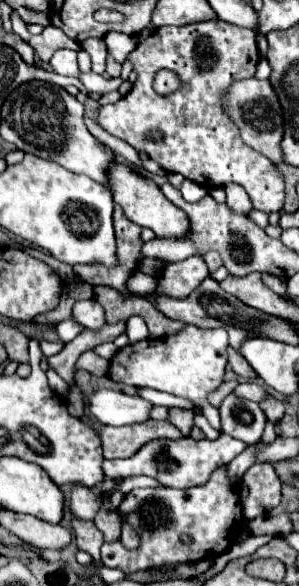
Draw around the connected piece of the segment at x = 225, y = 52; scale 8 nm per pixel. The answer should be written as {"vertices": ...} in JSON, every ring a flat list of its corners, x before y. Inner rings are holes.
{"vertices":[[215,18,187,26,161,26,137,44,129,60,133,62,137,80,131,92,119,102,97,110,97,124,131,144,137,152,145,152,167,172,179,172,205,188,219,188,229,182,241,184,251,196,255,210,267,214,281,212,283,176,271,160,241,140,239,130,225,116,219,102,231,82,255,74,259,50,253,30],[161,68,175,72,181,80,181,86,165,96,153,88,153,78],[149,130,161,130,165,134,163,142,147,140,145,132]]}

